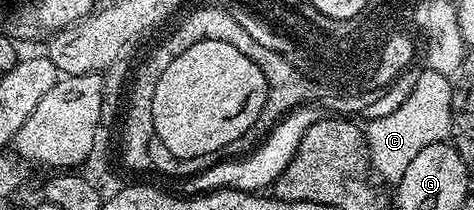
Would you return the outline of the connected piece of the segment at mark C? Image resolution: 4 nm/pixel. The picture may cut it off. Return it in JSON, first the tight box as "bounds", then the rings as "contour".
{"bounds":[365,68,452,184],"contour":[[[429,68],[418,71],[412,91],[405,96],[399,108],[387,115],[373,117],[365,126],[367,157],[372,171],[375,170],[390,184],[397,184],[405,176],[405,168],[429,144],[447,142],[451,137],[451,86],[452,79]]]}

